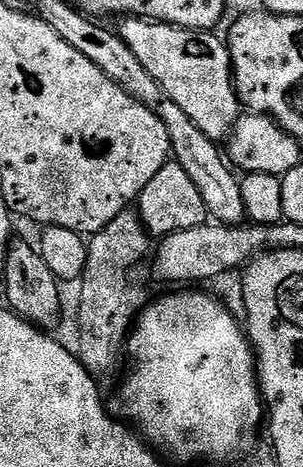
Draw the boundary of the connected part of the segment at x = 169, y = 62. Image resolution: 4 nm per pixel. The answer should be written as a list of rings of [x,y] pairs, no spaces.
[[[135,16],[120,20],[117,25],[119,38],[126,43],[129,51],[137,55],[137,60],[161,83],[163,93],[209,139],[216,143],[226,142],[232,127],[241,116],[241,102],[235,91],[235,79],[231,71],[231,51],[226,40],[215,37],[214,32],[183,29],[181,26],[156,23]]]

